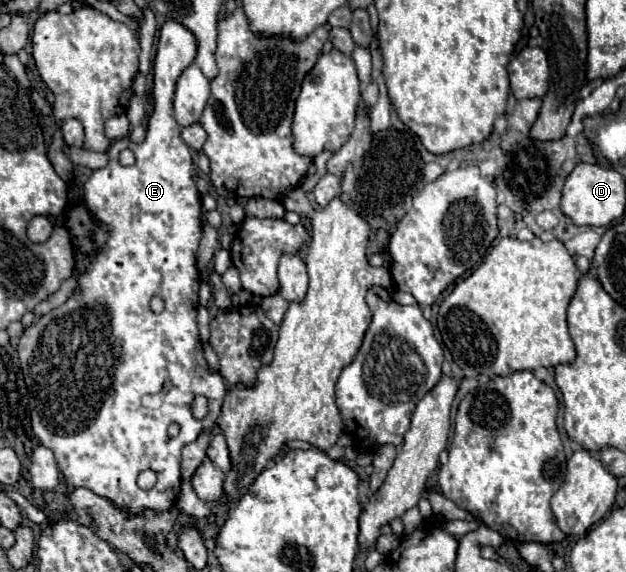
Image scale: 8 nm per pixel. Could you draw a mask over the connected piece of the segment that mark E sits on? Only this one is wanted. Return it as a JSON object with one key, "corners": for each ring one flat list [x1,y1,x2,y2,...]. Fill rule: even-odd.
{"corners":[[168,19,162,29,160,29,160,41,158,41,158,51,156,51,156,59,154,59,154,113,150,117,150,123,148,123,148,133,146,133,146,139,140,143,140,145,134,145,134,143,112,143,110,149,108,149,108,157,110,157,110,163,102,169,96,169,90,179,84,183,84,205,88,207,90,215,100,221,106,231,108,231,108,239,104,241,104,245,94,253,92,261,86,263,84,271,78,273,78,269,74,271,74,277,78,281,78,287,74,289,74,293,68,297,68,301,58,307,58,309,52,309,48,315,42,315,36,323,32,323,28,329,24,329,22,337,20,337,20,343,18,343,18,359,20,359,20,367,22,367,22,373,24,373,24,381,26,381,26,387,28,387,28,401,30,401,30,417,32,417,32,429,34,429,34,435,40,439,42,445,46,445,48,449,54,451,54,457,56,457,56,463,58,463,58,469,60,473,64,475,66,483,68,485,76,485,76,487,88,487,92,489,96,495,108,499,114,503,116,509,124,511,128,517,136,517,136,515,144,515,144,511,156,511,156,513,164,513,164,511,170,511,176,501,178,501,178,495,180,495,180,485,182,485,182,479,180,479,180,451,184,445,196,441,196,437,200,433,214,433,216,429,216,419,220,417,220,407,222,407,222,401,224,401,224,395,226,395,226,383,224,383,224,377,210,369,210,365,206,363,204,359,204,353,202,353,202,341,200,341,200,335,198,335,198,325,196,325,196,309,198,309,198,287,200,287,200,273,196,269,196,251,198,251,198,243,200,243,200,237,202,237,202,225,200,225,200,193,196,189,196,183,194,183,194,163,192,163,192,155,190,155,190,149,188,145,184,143,184,139,180,137,180,127,178,123,174,121,172,117,172,97,174,97,174,87,176,87,176,81,180,77,180,73,196,59,196,53,198,53,198,41,194,37,194,33,190,29,186,29,182,23,174,21,174,19],[122,149,130,149,136,157,136,163,132,167,122,167,118,163,118,157,114,157,116,153,120,153],[152,297,160,297,164,301,164,311,162,313,154,313,150,309,150,299],[196,395,206,395,208,401,210,401,210,415,202,421,196,421,190,413,190,405,194,401],[176,421,180,425,180,433,176,439,170,439,168,437,168,425],[142,469,152,469,156,471,158,475,158,481,152,489,144,491,138,487,136,479,138,479,138,473]]}

